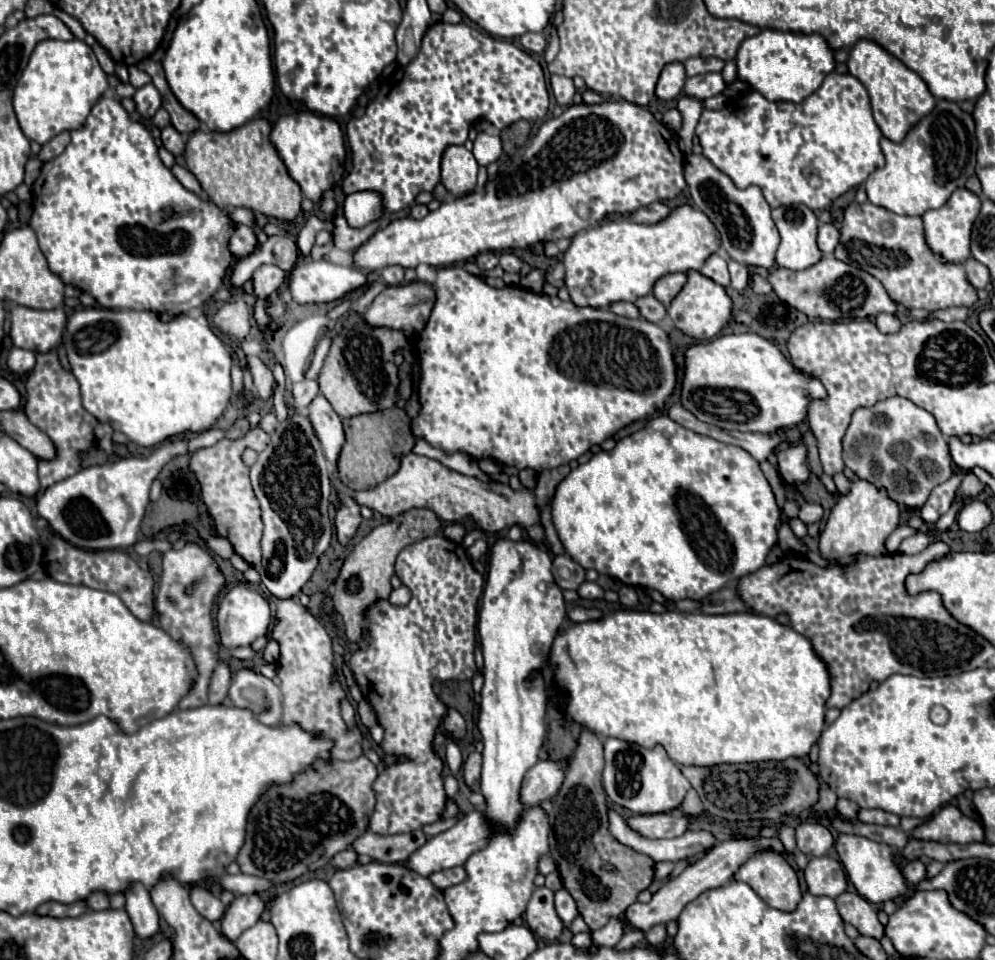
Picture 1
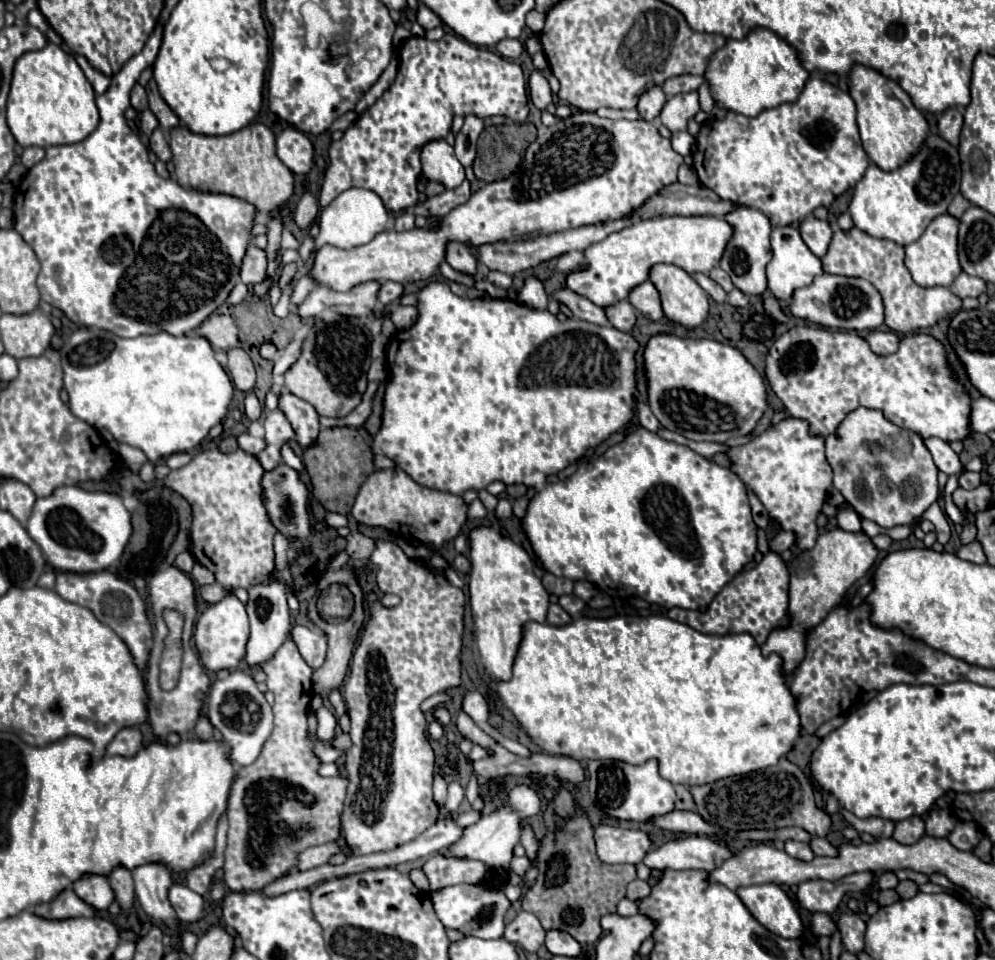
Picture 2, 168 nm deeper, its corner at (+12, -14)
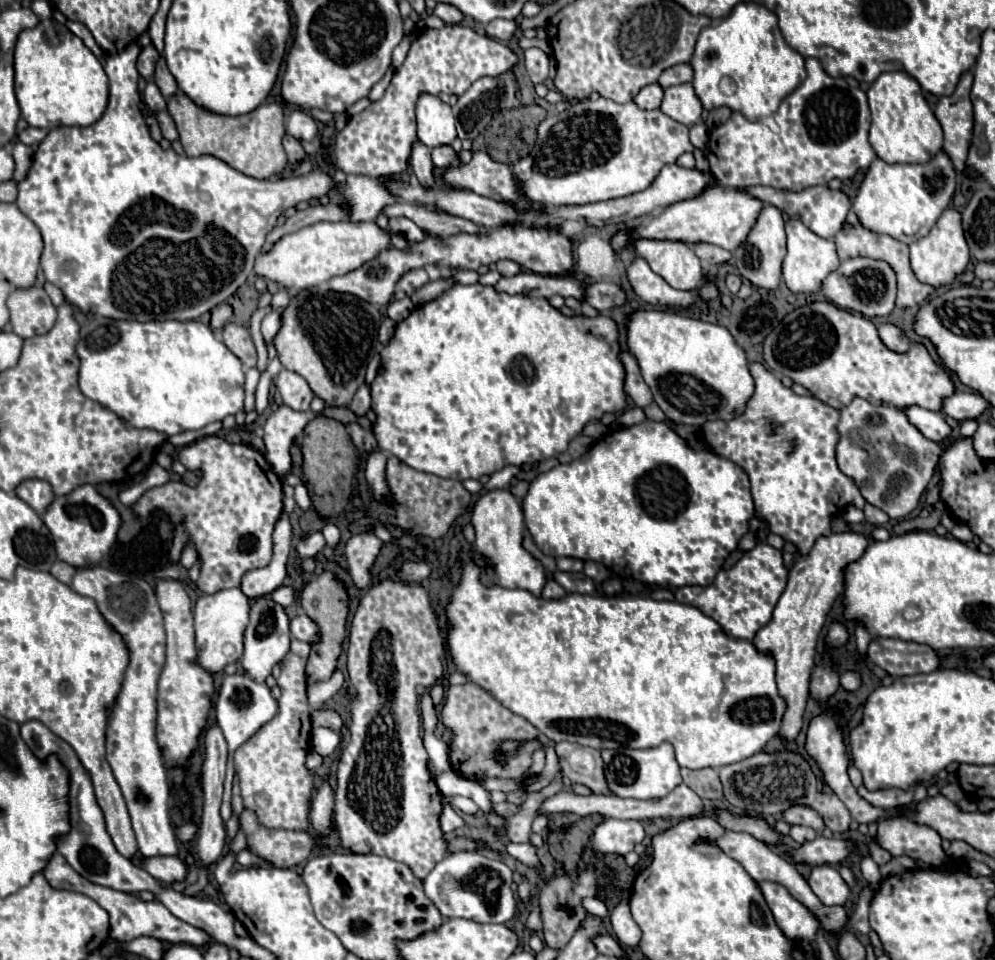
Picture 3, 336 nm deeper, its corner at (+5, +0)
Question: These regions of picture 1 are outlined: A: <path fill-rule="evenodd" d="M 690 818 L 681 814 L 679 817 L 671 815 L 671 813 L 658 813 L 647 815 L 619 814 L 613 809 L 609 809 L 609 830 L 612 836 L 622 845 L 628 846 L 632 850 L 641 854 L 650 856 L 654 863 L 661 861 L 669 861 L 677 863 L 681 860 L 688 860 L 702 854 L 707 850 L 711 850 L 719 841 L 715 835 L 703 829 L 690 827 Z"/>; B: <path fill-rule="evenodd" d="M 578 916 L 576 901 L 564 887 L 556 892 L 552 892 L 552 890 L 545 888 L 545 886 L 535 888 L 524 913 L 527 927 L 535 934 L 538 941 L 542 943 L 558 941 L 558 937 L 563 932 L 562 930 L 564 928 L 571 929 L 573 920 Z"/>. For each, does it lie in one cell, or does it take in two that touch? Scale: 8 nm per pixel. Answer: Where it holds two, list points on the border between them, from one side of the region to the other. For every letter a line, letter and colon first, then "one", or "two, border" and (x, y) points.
A: two, border (626, 816), (625, 823), (631, 829), (649, 838), (674, 837), (690, 828)
B: two, border (555, 892), (554, 909), (557, 917), (565, 927)

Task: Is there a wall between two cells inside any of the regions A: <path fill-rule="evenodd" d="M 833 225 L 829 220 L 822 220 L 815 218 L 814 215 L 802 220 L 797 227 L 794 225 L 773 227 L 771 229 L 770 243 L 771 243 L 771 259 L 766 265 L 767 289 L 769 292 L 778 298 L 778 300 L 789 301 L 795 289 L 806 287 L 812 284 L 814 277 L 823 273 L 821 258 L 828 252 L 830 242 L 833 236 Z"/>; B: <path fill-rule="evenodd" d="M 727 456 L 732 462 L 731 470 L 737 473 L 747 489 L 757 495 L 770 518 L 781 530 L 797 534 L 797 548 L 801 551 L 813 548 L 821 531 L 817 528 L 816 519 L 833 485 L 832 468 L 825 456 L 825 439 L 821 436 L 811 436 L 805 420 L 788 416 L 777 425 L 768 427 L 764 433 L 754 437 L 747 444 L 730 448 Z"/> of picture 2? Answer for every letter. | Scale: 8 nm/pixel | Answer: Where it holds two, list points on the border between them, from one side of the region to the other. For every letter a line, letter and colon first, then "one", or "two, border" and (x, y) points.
A: two, border (798, 226), (801, 239), (820, 259)
B: one

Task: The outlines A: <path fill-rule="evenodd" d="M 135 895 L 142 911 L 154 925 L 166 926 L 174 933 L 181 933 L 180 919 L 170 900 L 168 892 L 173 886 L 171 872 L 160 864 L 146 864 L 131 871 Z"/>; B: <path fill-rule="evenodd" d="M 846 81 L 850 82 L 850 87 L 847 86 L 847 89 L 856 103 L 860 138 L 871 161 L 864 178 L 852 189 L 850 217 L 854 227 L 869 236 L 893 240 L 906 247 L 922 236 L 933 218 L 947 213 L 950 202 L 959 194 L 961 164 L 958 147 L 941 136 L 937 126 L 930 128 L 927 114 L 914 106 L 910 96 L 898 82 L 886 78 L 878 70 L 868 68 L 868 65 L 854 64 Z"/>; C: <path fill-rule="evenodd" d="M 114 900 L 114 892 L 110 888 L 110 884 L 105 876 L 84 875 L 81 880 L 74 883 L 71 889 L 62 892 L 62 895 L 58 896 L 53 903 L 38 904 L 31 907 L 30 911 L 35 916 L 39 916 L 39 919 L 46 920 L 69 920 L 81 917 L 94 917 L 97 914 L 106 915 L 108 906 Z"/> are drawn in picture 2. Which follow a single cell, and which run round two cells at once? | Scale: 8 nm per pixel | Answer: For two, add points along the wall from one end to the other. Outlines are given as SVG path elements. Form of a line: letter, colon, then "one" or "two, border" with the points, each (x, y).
A: one
B: two, border (930, 128), (918, 149), (904, 163), (890, 170), (871, 163)
C: two, border (72, 888), (84, 900), (97, 913)

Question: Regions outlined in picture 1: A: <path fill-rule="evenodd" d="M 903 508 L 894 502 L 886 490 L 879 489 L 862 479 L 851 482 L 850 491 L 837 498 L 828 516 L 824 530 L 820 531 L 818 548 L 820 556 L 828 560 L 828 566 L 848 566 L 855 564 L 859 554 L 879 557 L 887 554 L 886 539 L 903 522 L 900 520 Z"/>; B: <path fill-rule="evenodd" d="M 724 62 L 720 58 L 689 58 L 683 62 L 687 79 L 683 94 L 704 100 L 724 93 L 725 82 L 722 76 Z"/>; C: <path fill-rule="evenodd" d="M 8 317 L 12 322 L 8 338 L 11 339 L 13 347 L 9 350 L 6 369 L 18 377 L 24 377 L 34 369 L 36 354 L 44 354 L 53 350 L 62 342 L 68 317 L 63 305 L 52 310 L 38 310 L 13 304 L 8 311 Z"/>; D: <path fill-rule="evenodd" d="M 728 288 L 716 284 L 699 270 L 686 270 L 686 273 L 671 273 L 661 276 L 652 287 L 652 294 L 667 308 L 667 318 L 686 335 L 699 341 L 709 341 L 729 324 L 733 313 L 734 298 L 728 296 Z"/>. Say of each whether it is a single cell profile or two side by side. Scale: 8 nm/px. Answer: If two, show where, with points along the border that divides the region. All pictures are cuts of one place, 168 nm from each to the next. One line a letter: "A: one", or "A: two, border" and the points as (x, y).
A: one
B: two, border (720, 73), (714, 71), (687, 77)
C: two, border (13, 346), (16, 345), (30, 349), (36, 353)
D: two, border (685, 273), (685, 283), (667, 308)

